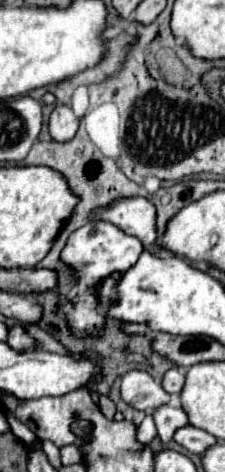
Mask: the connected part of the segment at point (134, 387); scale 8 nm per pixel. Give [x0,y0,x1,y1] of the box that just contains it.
[121,371,169,413]

